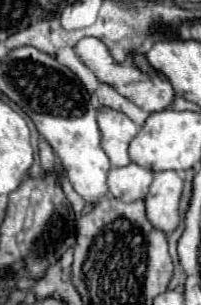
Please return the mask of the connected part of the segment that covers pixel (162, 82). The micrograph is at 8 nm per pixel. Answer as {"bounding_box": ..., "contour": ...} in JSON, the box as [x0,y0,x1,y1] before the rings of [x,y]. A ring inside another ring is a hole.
{"bounding_box":[73,37,175,113],"contour":[[[83,37],[75,47],[73,47],[77,59],[95,73],[97,81],[101,83],[107,83],[111,85],[117,93],[121,93],[123,97],[127,97],[129,101],[133,101],[137,107],[141,107],[143,111],[147,113],[153,113],[153,111],[163,111],[169,107],[171,99],[175,97],[173,89],[171,89],[171,83],[159,75],[151,75],[151,73],[145,73],[143,69],[139,69],[137,65],[133,63],[117,63],[111,55],[111,51],[107,49],[107,45],[97,39],[97,37]]]}

